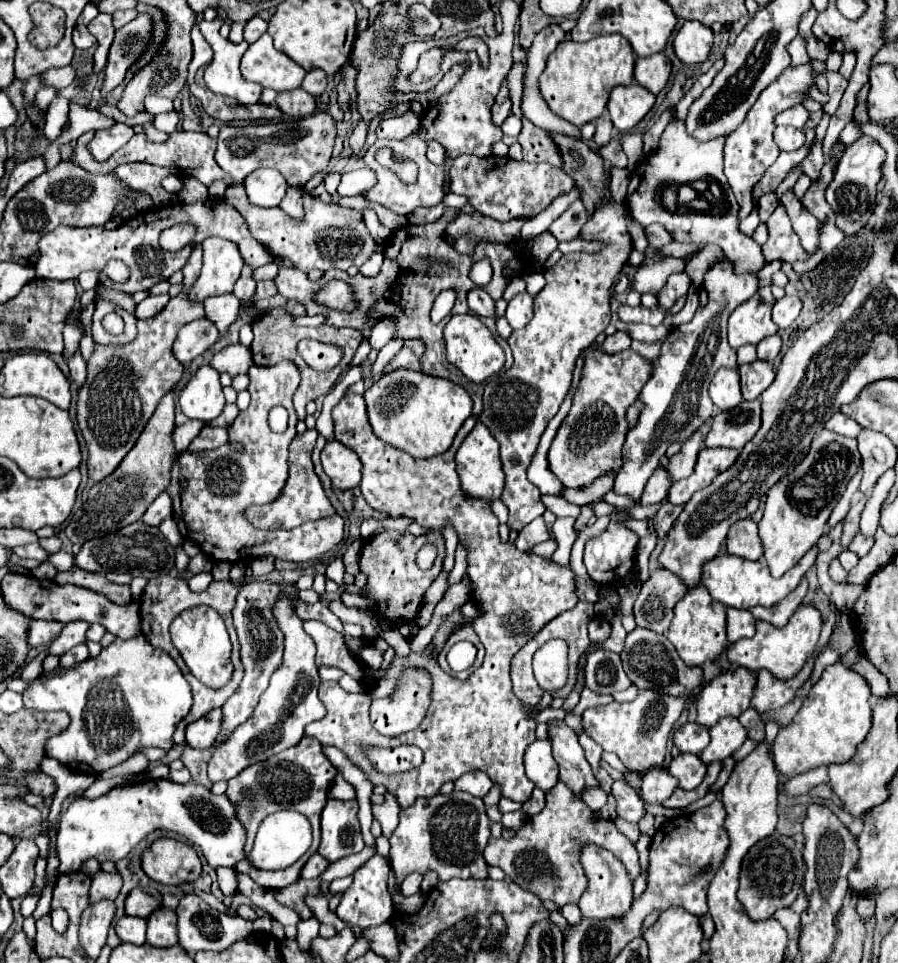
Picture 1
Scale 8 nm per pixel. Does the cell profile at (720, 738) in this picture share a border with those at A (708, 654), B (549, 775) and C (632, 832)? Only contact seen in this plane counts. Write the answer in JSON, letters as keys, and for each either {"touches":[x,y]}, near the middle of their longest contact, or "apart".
{"A":"apart","B":"apart","C":"apart"}

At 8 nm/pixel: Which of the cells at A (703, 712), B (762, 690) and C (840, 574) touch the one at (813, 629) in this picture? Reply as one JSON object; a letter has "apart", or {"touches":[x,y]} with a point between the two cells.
{"A":{"touches":[745,667]},"B":{"touches":[785,678]},"C":"apart"}

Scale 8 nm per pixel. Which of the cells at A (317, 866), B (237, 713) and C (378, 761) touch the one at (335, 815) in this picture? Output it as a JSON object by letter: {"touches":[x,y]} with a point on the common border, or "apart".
{"A":{"touches":[323,857]},"B":"apart","C":"apart"}

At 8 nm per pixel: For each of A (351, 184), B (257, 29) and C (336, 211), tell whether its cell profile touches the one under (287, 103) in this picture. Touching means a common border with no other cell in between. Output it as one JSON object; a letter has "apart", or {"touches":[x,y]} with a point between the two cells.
{"A":"apart","B":"apart","C":"apart"}

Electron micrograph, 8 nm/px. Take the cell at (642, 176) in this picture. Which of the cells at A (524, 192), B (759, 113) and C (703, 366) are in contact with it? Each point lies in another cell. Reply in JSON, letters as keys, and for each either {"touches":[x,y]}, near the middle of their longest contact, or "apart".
{"A":"apart","B":{"touches":[728,181]},"C":{"touches":[737,272]}}

